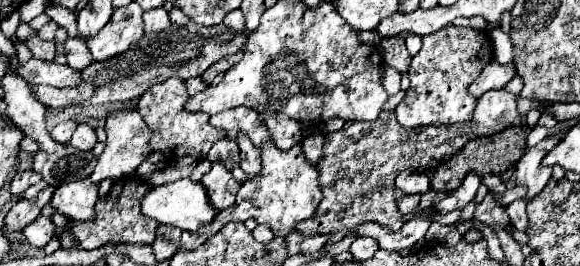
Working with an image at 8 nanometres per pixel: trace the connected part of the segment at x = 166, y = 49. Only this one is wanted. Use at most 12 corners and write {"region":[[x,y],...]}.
{"region":[[193,21],[93,61],[81,87],[29,85],[45,107],[139,99],[241,51],[249,33]]}

